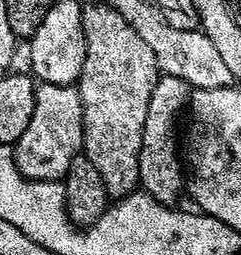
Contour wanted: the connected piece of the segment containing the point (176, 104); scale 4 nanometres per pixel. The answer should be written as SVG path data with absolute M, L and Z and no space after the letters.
M161 75L160 81L154 86L154 94L150 94L150 106L146 109L146 122L142 126L142 150L138 154L138 174L140 175L139 187L150 193L159 204L169 206L177 203L180 192L186 188L186 172L182 167L182 156L178 151L178 132L176 136L176 119L181 119L188 103L190 89L182 78Z

